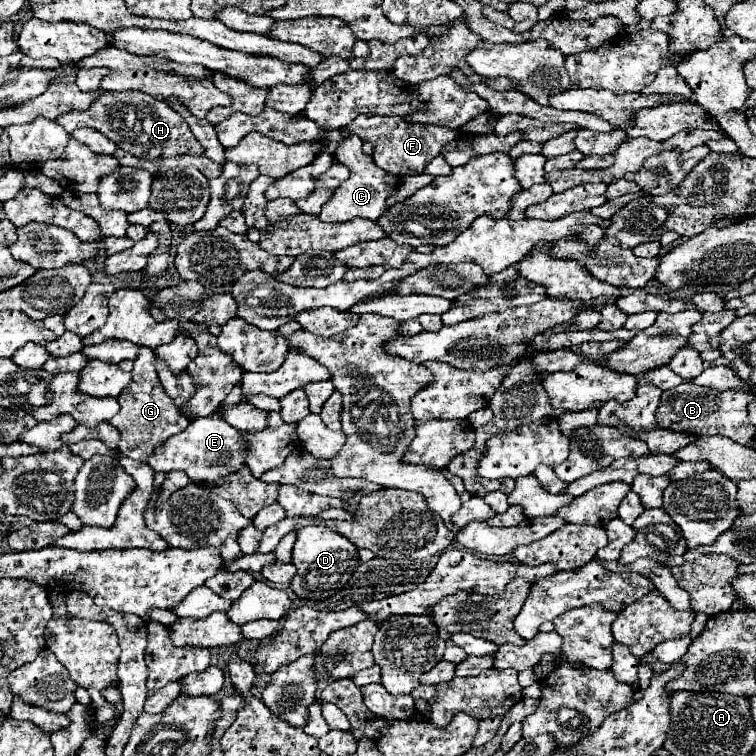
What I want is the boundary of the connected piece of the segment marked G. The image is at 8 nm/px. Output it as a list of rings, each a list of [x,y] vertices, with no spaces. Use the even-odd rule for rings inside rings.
[[[139,347],[139,357],[133,367],[133,383],[117,397],[121,411],[111,419],[111,423],[119,429],[119,451],[135,461],[147,461],[153,455],[153,449],[167,441],[171,435],[181,433],[189,419],[177,409],[173,399],[165,393],[159,375],[155,371],[155,355],[151,349]]]

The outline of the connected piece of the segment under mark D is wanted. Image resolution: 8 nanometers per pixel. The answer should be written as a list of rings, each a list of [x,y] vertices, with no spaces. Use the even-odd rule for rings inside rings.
[[[307,525],[297,531],[293,565],[297,567],[297,575],[291,581],[291,589],[305,599],[327,599],[349,581],[353,571],[359,567],[359,555],[357,547],[333,529],[323,525]]]

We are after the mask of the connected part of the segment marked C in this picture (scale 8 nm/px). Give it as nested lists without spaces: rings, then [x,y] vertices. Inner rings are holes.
[[[349,135],[341,145],[339,149],[335,151],[335,157],[339,163],[343,163],[351,175],[349,179],[333,193],[333,197],[327,201],[327,205],[323,205],[321,213],[319,213],[319,219],[321,221],[327,221],[327,223],[343,223],[343,221],[349,221],[353,217],[365,217],[365,219],[377,219],[381,217],[381,213],[387,211],[387,203],[385,199],[391,195],[391,191],[399,185],[399,179],[393,177],[391,173],[385,173],[375,161],[371,155],[365,155],[361,151],[361,145],[363,141],[357,137],[357,135]]]

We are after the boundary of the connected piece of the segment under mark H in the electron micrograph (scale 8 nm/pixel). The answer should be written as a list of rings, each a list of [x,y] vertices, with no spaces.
[[[125,91],[125,93],[103,93],[85,113],[65,113],[65,117],[57,117],[57,123],[65,131],[73,131],[79,127],[91,127],[101,131],[113,143],[117,143],[123,151],[139,157],[139,159],[159,159],[163,155],[175,157],[181,153],[203,155],[205,149],[185,125],[185,119],[179,117],[165,101],[149,97],[147,93]]]

